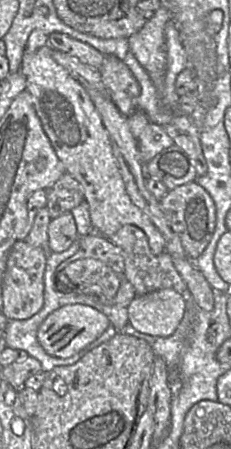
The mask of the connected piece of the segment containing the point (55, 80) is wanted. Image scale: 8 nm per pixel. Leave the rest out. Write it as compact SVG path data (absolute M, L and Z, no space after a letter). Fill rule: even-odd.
M45 45L34 53L24 52L19 70L26 78L26 91L33 99L37 116L56 155L64 164L66 173L74 177L82 187L84 200L89 204L90 219L94 230L111 237L124 225L134 225L147 236L154 254L165 252L165 238L153 222L131 201L126 192L117 159L115 158L108 132L95 104L85 88L52 56L52 48Z

